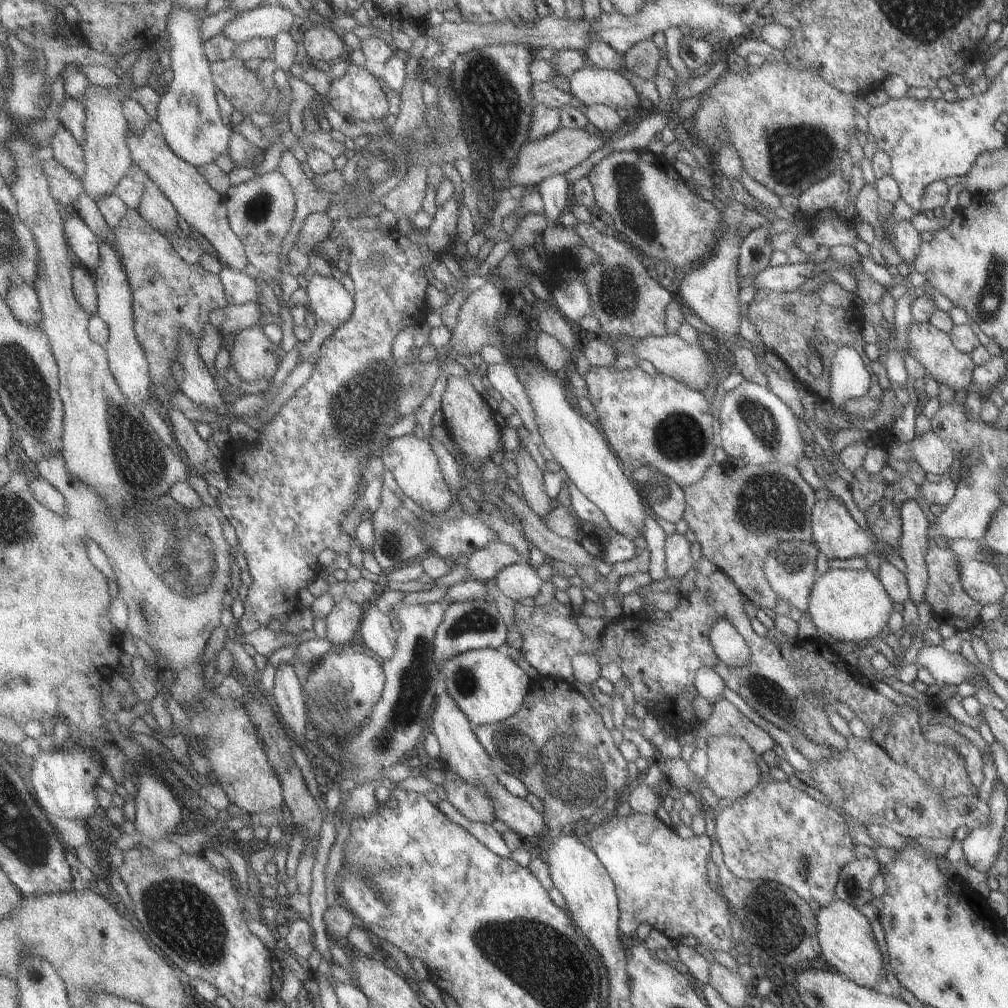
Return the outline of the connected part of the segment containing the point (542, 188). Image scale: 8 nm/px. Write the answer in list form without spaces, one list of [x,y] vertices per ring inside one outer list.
[[[553,175],[542,180],[537,185],[543,201],[544,215],[550,225],[559,224],[562,210],[571,202],[571,186],[564,175]]]

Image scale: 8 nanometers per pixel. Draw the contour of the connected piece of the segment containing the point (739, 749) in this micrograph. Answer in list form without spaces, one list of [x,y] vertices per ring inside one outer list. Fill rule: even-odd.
[[[721,735],[711,737],[706,749],[709,766],[702,778],[706,787],[712,791],[717,799],[726,799],[734,803],[752,791],[761,782],[761,771],[756,763],[757,755],[744,740],[739,737]]]

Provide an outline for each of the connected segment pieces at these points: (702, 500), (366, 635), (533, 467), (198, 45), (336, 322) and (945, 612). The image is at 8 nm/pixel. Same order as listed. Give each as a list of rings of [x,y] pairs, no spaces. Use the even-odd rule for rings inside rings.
[[[775,461],[768,462],[764,465],[746,465],[744,468],[737,468],[732,464],[722,463],[719,465],[716,462],[705,471],[705,474],[692,485],[685,485],[683,487],[683,492],[685,493],[685,514],[684,519],[688,523],[688,528],[696,538],[697,542],[700,544],[702,549],[702,557],[708,559],[716,569],[719,569],[737,588],[739,593],[741,593],[745,600],[748,600],[750,603],[754,602],[756,606],[761,609],[770,609],[776,613],[776,615],[789,615],[790,606],[779,598],[768,585],[767,579],[763,576],[763,565],[764,560],[767,558],[767,555],[774,549],[780,541],[805,541],[812,543],[812,534],[811,534],[811,509],[812,506],[817,502],[815,498],[815,491],[812,489],[812,486],[809,486],[807,482],[801,476],[801,473],[794,465],[788,464],[777,464]]]
[[[366,605],[361,625],[364,645],[378,653],[382,660],[388,662],[398,651],[400,633],[392,626],[392,615],[382,612],[378,606]]]
[[[520,441],[518,456],[513,460],[518,467],[518,484],[522,489],[524,500],[527,506],[535,513],[538,518],[544,517],[548,512],[551,512],[550,499],[544,488],[543,472],[538,468],[538,464],[530,455],[530,452],[524,448]]]
[[[176,7],[168,15],[167,34],[171,39],[169,48],[173,60],[174,80],[163,96],[159,107],[158,121],[172,150],[183,160],[198,168],[214,163],[231,148],[235,134],[234,124],[228,126],[222,120],[218,104],[218,87],[213,64],[206,55],[206,43],[202,36],[202,26],[210,17],[209,8],[189,9]]]
[[[319,272],[309,279],[307,287],[309,307],[317,319],[331,323],[334,328],[346,325],[355,314],[356,300],[352,296],[339,274]]]
[[[931,545],[925,555],[928,581],[924,601],[930,605],[932,616],[942,624],[955,627],[959,631],[975,631],[980,625],[983,605],[973,600],[962,587],[961,562],[951,549]]]

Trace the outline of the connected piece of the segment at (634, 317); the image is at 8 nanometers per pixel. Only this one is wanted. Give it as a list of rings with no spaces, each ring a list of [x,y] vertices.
[[[578,220],[576,226],[572,228],[573,232],[581,239],[583,245],[598,254],[598,260],[583,270],[581,278],[587,287],[592,315],[602,326],[602,336],[638,339],[639,337],[652,335],[666,335],[665,309],[667,305],[672,304],[672,296],[669,290],[661,286],[653,272],[644,268],[641,262],[641,255],[637,253],[634,246],[621,236],[606,236],[606,234],[601,234],[592,224],[587,222]]]

